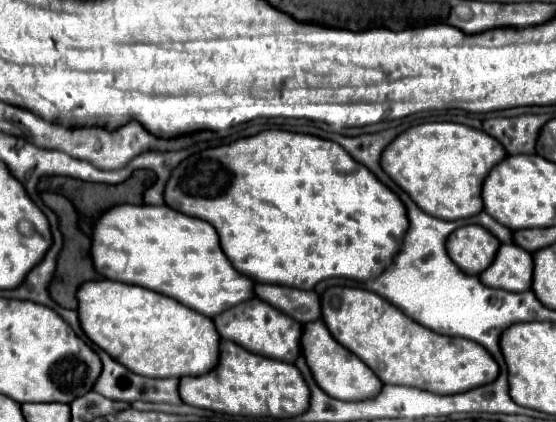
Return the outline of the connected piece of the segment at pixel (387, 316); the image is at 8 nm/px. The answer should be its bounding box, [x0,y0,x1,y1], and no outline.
[322,286,500,394]

